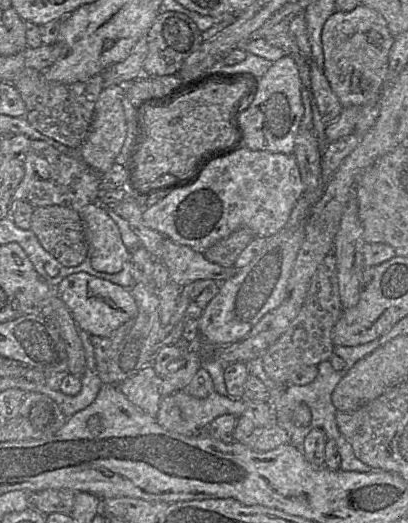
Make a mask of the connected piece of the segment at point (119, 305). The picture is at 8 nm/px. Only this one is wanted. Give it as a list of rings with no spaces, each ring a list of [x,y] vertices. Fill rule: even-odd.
[[[85,272],[65,277],[58,285],[58,291],[78,327],[90,335],[109,336],[123,323],[134,318],[138,312],[130,290]]]

